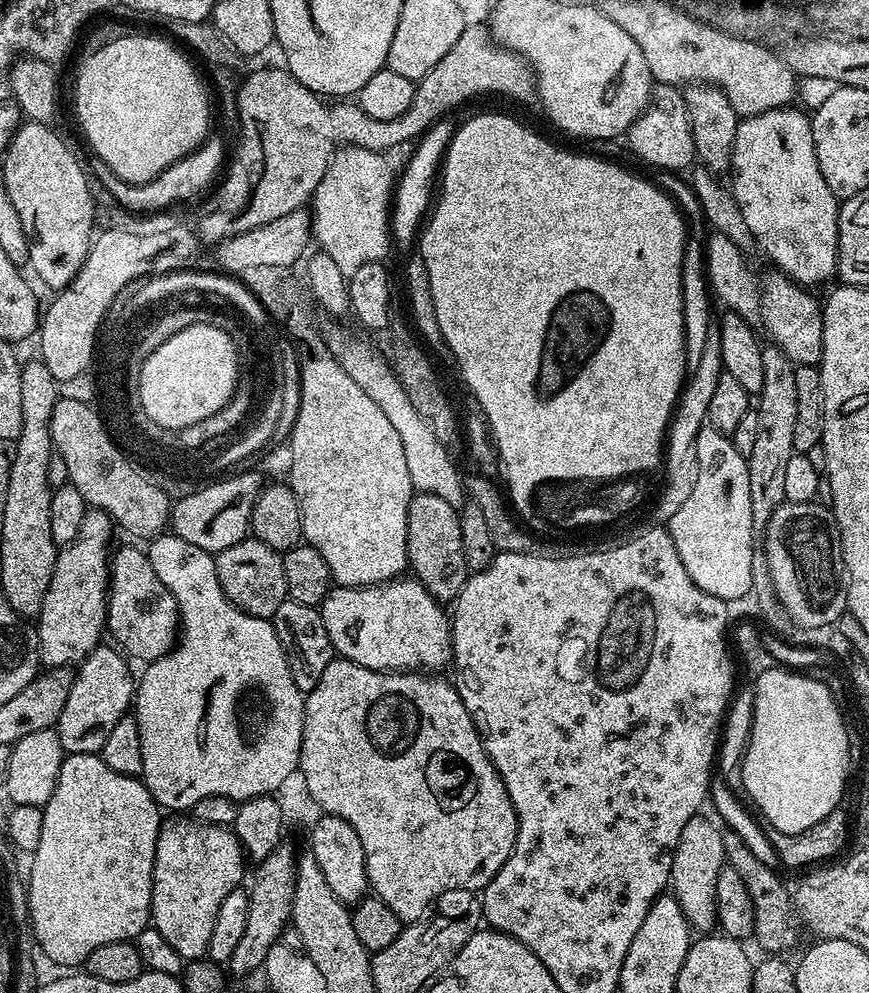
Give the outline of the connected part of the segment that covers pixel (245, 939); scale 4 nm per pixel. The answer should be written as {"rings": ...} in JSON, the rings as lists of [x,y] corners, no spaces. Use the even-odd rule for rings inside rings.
{"rings":[[[282,840],[266,856],[257,863],[252,886],[248,888],[248,901],[250,902],[249,917],[246,922],[245,933],[238,942],[227,962],[229,973],[236,976],[246,976],[254,971],[256,973],[263,967],[266,955],[273,946],[281,941],[284,928],[288,928],[293,908],[293,882],[296,881],[296,861],[298,852],[288,840]]]}

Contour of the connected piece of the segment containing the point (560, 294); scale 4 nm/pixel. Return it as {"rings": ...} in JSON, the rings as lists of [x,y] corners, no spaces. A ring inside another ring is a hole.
{"rings":[[[484,112],[481,116],[472,116],[465,124],[461,123],[453,134],[448,150],[444,153],[442,161],[442,179],[438,184],[438,195],[434,200],[434,207],[423,225],[418,236],[418,255],[426,266],[426,274],[430,282],[430,298],[434,302],[434,314],[438,318],[438,330],[442,330],[445,349],[456,359],[460,372],[464,375],[464,384],[472,391],[475,403],[488,423],[488,431],[496,445],[497,454],[500,456],[502,480],[508,483],[506,496],[511,507],[517,513],[523,508],[528,508],[528,488],[536,484],[536,480],[544,480],[544,476],[616,476],[616,472],[637,472],[644,474],[652,467],[659,465],[662,453],[666,447],[666,433],[670,427],[672,413],[677,399],[682,391],[682,385],[686,380],[686,363],[684,350],[684,326],[683,326],[683,294],[682,294],[682,262],[684,254],[684,220],[676,209],[676,204],[660,188],[655,188],[648,180],[611,164],[608,160],[599,160],[596,156],[579,156],[576,152],[567,152],[564,148],[555,148],[548,140],[543,140],[536,132],[531,132],[524,124],[519,124],[512,116],[503,116],[500,112]],[[639,260],[672,260],[672,268],[660,264],[656,269],[644,269]]]}

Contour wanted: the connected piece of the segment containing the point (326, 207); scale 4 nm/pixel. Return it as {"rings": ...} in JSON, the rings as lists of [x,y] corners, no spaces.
{"rings":[[[345,145],[332,155],[310,206],[310,232],[321,251],[330,254],[338,268],[349,276],[362,266],[386,260],[392,250],[391,202],[396,172],[381,152]]]}

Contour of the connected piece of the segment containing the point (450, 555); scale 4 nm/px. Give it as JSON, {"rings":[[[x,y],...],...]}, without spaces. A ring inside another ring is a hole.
{"rings":[[[416,492],[406,514],[406,550],[408,568],[416,571],[413,573],[421,586],[435,600],[455,601],[470,575],[466,554],[462,554],[462,530],[457,505],[434,494]]]}

